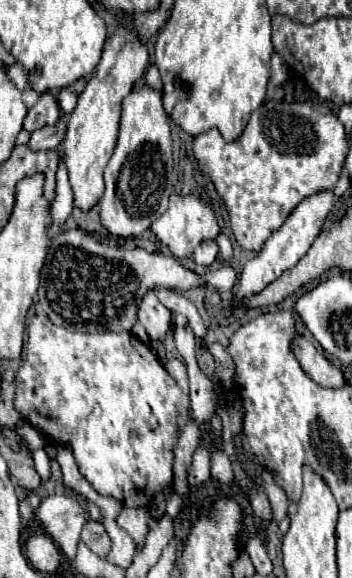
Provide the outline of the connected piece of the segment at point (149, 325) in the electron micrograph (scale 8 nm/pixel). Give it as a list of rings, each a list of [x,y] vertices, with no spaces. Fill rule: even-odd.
[[[149,291],[141,303],[139,303],[139,311],[137,311],[139,323],[145,327],[147,335],[151,339],[165,339],[167,331],[169,331],[169,321],[171,321],[171,313],[159,303],[159,299],[155,297],[153,291]]]

